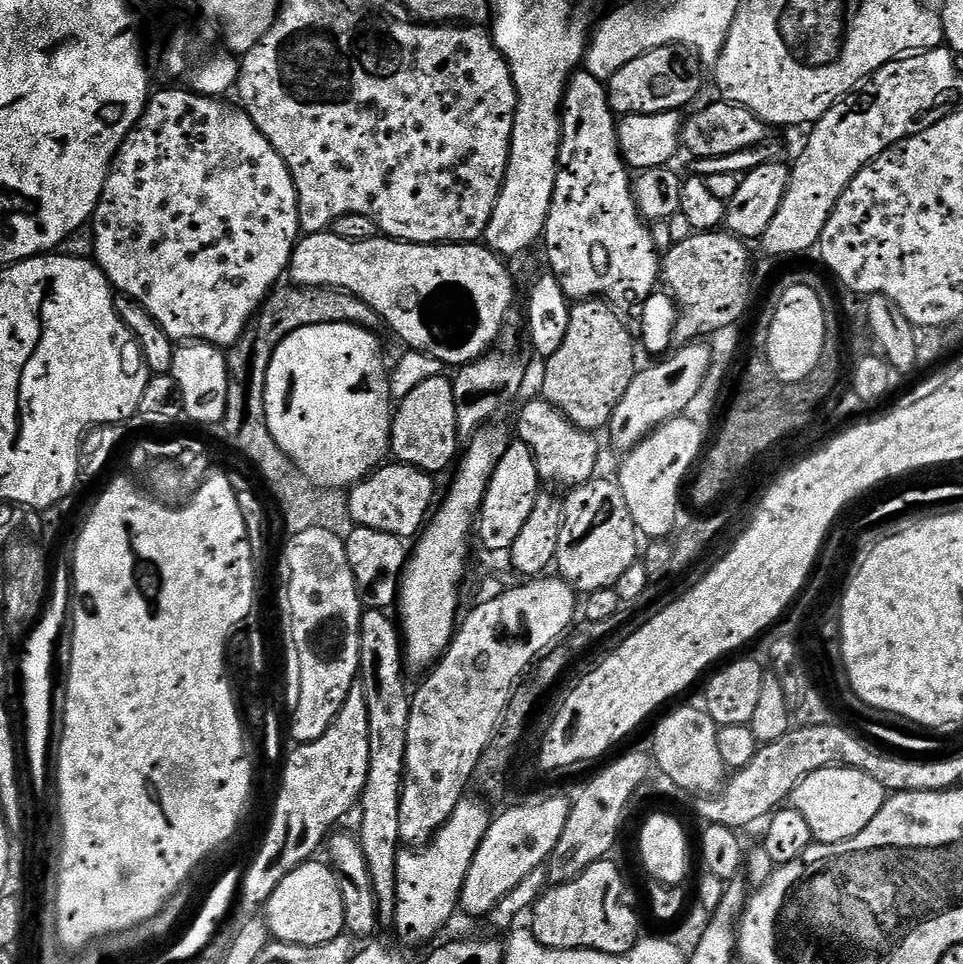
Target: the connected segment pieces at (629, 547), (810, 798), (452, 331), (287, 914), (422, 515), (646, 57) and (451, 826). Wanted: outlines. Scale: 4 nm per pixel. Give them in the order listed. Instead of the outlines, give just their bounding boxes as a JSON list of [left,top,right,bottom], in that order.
[[555,478,642,594],[790,766,886,844],[287,231,516,366],[266,862,345,946],[347,462,433,538],[606,44,702,117],[394,798,490,944]]

